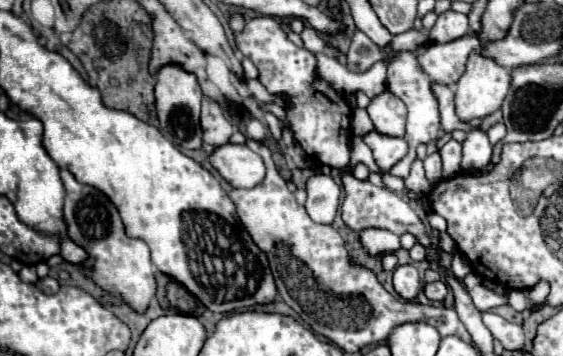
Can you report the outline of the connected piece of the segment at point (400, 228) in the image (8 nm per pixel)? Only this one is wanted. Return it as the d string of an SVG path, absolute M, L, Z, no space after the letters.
M344 174L342 182L344 182L344 190L346 190L346 198L342 202L342 220L346 222L346 226L350 226L356 232L364 230L364 228L384 228L384 230L394 232L396 236L410 232L416 238L416 242L426 248L426 260L430 264L440 262L440 252L432 248L432 240L430 240L422 220L416 216L416 212L410 208L410 204L404 198L400 198L396 192L392 192L388 188L380 188L370 182L360 182L352 174Z

